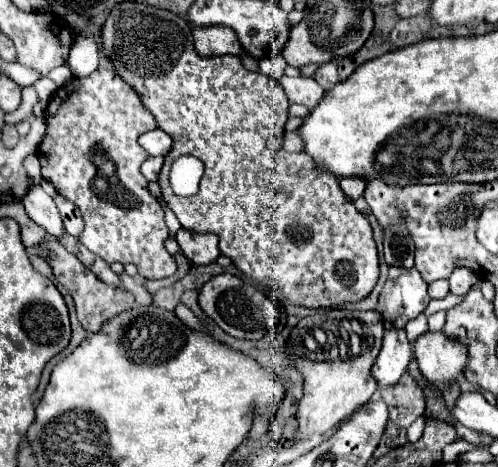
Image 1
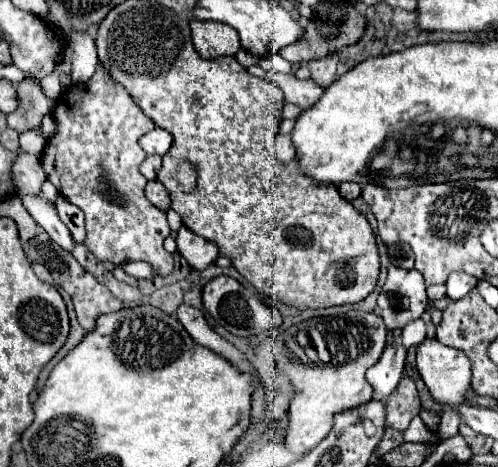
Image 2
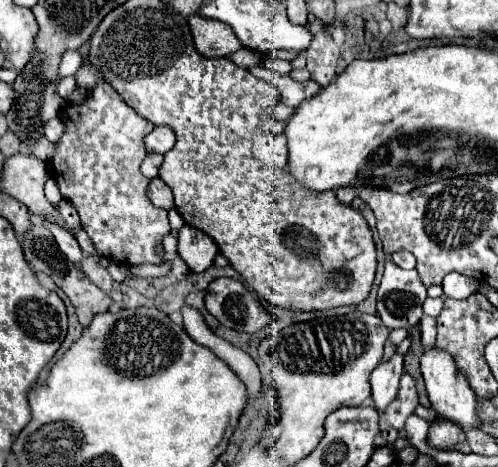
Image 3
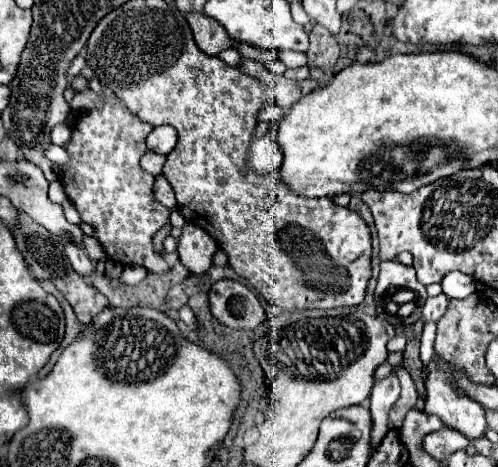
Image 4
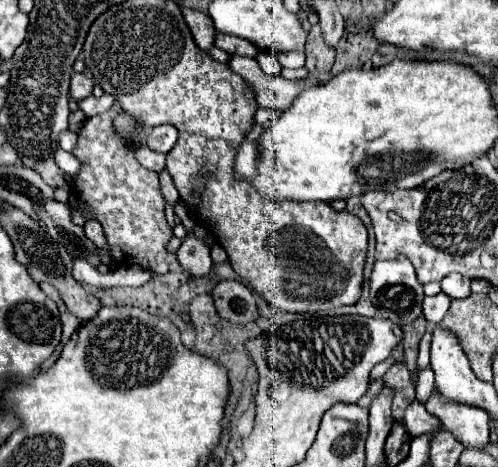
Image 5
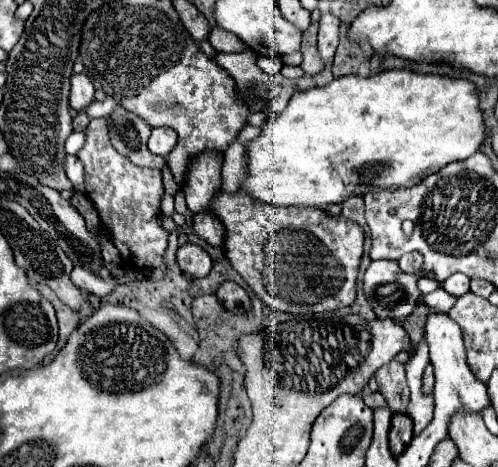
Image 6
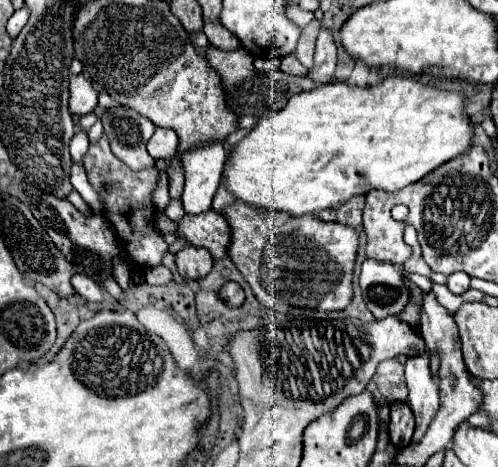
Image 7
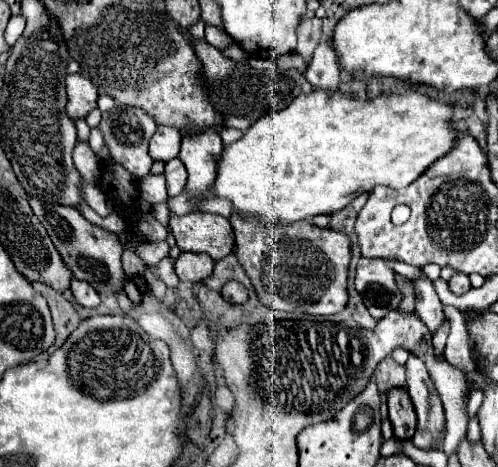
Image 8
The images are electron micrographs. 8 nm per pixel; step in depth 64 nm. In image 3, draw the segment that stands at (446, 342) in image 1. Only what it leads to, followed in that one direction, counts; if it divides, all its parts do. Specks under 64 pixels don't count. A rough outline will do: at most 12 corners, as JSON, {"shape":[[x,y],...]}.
{"shape":[[420,356],[428,398],[440,418],[478,426],[476,394],[454,358]]}

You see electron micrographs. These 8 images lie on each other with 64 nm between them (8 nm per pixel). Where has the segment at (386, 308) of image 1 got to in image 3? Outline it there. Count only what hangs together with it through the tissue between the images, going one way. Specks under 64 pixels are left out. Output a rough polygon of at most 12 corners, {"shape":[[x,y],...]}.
{"shape":[[386,262],[378,290],[384,326],[422,318],[426,286],[416,270]]}

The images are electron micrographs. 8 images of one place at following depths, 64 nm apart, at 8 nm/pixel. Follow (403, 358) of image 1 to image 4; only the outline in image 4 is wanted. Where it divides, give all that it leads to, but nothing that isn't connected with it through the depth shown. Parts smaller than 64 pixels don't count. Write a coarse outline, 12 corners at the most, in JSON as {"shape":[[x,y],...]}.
{"shape":[[396,372],[376,380],[370,394],[372,448],[388,432],[388,408],[400,396]]}

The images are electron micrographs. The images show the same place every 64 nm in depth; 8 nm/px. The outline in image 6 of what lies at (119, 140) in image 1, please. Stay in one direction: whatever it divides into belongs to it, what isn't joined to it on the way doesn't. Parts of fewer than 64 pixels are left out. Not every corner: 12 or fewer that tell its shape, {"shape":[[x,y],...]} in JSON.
{"shape":[[108,118],[76,156],[122,264],[166,270],[160,170],[116,152]]}

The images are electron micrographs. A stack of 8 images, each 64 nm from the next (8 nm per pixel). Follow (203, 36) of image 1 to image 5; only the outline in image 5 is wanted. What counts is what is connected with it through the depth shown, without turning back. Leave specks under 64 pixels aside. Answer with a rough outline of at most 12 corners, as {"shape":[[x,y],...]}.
{"shape":[[184,8],[186,24],[204,52],[214,48],[218,30],[204,12]]}

